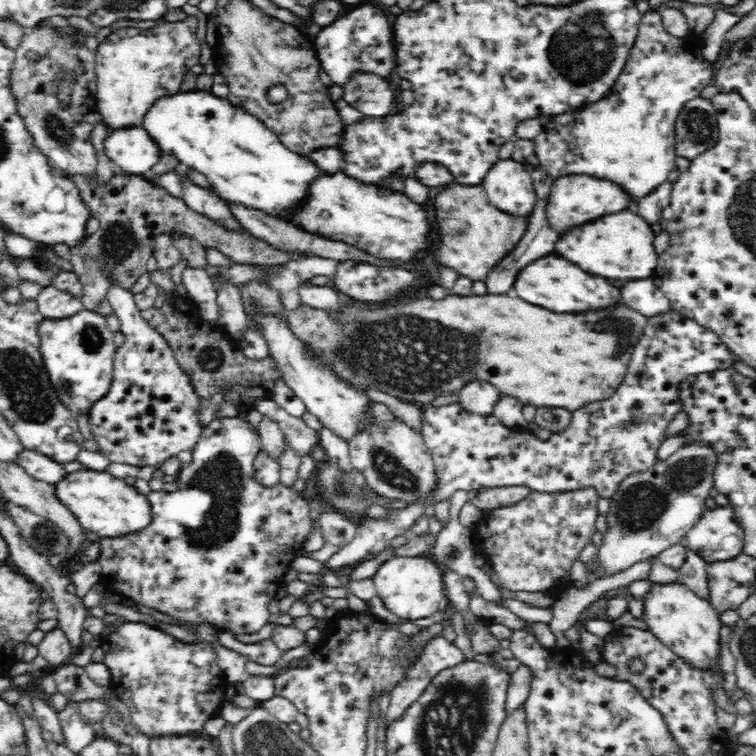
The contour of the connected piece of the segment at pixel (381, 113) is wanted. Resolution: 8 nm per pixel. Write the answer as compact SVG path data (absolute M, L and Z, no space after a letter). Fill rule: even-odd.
M356 74L352 82L348 82L343 87L343 98L354 106L354 108L364 112L369 117L386 117L390 112L390 104L394 100L392 90L388 87L386 79L374 76L374 74Z

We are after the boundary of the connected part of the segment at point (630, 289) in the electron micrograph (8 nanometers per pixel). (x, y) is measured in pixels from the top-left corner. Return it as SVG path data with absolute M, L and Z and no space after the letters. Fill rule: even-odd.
M652 277L626 279L618 286L620 298L647 317L669 308L668 296L656 286Z

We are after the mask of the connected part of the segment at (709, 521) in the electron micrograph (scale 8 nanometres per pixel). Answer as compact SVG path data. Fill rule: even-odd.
M729 504L726 506L716 505L712 508L704 508L692 528L688 529L683 541L690 542L692 550L696 551L702 558L706 558L708 562L726 560L741 552L743 545L742 529Z

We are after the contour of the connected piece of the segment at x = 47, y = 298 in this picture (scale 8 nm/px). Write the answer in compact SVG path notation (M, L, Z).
M50 285L42 287L37 299L44 318L70 316L83 308L80 295Z

